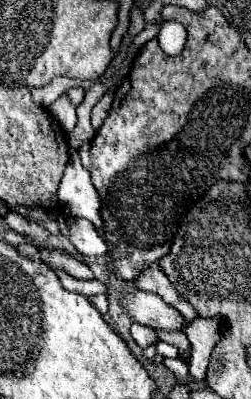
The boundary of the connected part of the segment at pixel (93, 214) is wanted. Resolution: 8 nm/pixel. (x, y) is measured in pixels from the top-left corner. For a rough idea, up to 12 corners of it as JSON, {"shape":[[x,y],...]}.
{"shape":[[78,153],[56,191],[62,209],[100,229],[100,197]]}

